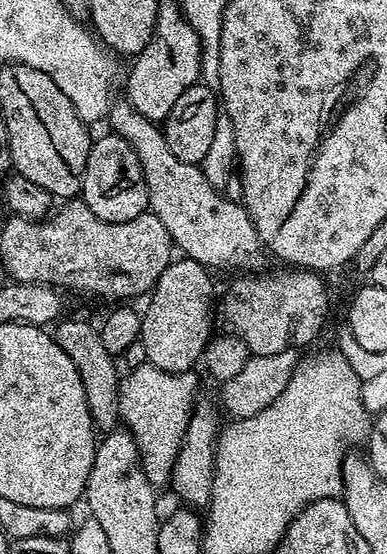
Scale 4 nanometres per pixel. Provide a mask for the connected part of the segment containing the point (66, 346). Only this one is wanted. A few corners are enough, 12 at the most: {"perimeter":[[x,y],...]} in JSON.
{"perimeter":[[57,321],[58,348],[82,376],[92,425],[117,429],[121,371],[95,325]]}

